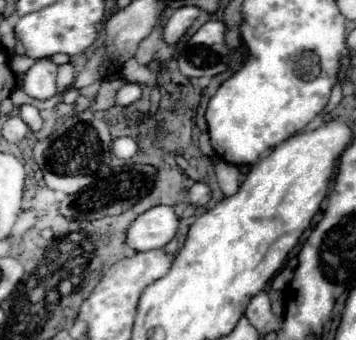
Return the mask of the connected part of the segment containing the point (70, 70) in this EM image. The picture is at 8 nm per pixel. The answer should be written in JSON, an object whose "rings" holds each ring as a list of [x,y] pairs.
{"rings":[[[72,62],[62,64],[62,66],[60,66],[60,70],[58,70],[58,90],[68,88],[68,86],[74,82],[74,76],[76,76],[74,64],[72,64]]]}

